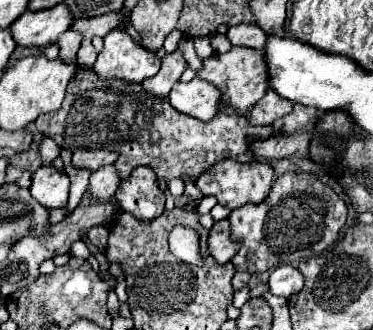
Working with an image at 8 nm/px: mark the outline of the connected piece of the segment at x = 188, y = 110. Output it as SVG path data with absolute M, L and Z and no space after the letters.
M194 78L188 84L176 82L176 86L170 90L170 102L176 106L176 110L204 122L212 120L224 106L222 92L214 84L200 78Z

